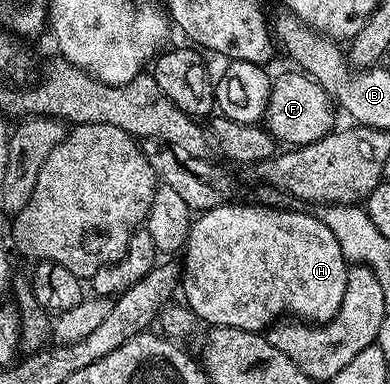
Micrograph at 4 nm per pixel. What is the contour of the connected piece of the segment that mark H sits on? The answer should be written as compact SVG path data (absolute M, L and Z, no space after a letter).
M227 203L220 207L203 209L190 222L190 234L186 240L184 256L180 261L180 293L184 298L187 309L193 311L199 322L210 327L232 327L240 331L252 331L262 333L269 330L270 326L279 319L289 315L294 319L301 319L307 323L321 323L331 321L340 311L340 303L344 303L344 287L346 286L346 270L348 263L340 251L340 243L336 243L336 235L328 231L328 227L322 221L321 216L310 213L297 213L294 209L269 209L266 205L238 205L239 203Z

